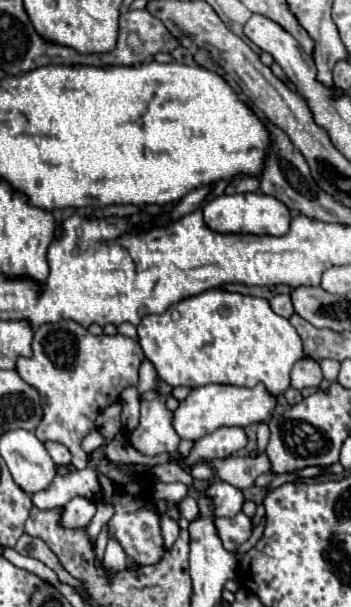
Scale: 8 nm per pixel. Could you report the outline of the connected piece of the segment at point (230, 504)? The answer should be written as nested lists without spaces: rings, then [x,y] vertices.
[[[215,480],[207,488],[207,494],[213,498],[217,516],[233,516],[233,514],[241,512],[241,506],[245,502],[241,490],[237,490],[235,486],[231,486],[227,482],[221,482],[221,480]]]

